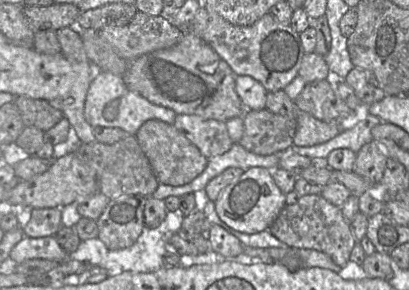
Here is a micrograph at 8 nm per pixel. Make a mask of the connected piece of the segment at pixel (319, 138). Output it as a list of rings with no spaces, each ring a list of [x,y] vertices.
[[[297,111],[297,128],[294,146],[314,146],[327,142],[342,131],[338,122],[325,122],[314,116]]]

